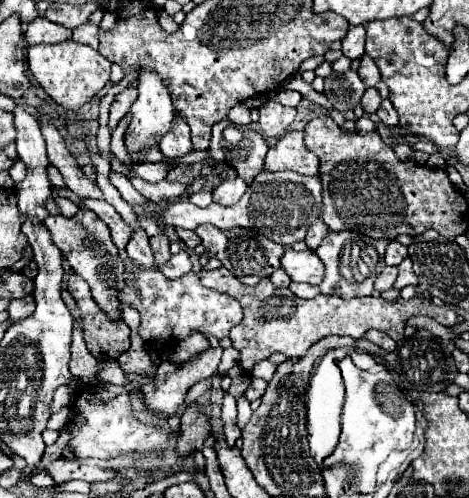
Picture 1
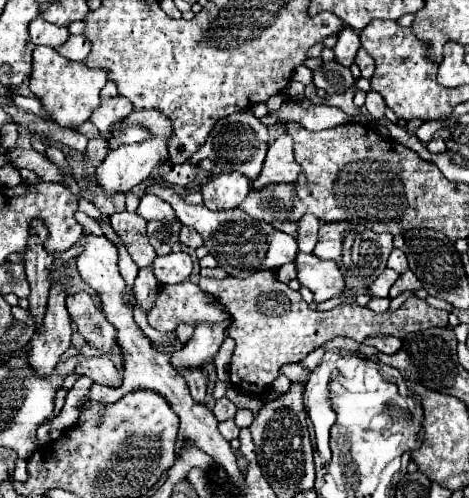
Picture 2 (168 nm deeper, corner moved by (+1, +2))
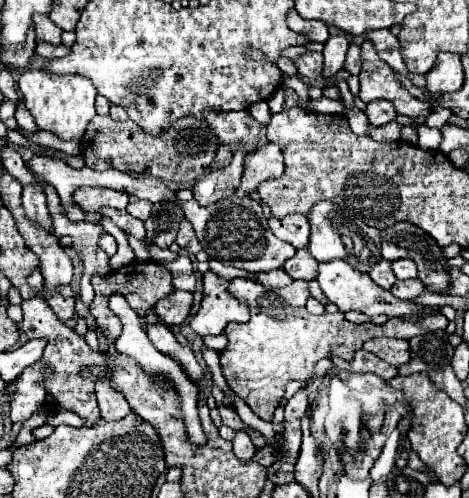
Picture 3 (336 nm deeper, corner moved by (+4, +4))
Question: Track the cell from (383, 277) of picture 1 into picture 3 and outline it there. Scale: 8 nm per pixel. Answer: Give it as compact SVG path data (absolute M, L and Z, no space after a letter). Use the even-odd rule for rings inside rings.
M386 259L378 261L378 263L370 269L370 277L372 277L372 281L374 281L376 285L380 285L382 289L390 289L390 287L394 285L394 281L396 281L396 277L394 277L394 273L392 273L392 263L386 261Z

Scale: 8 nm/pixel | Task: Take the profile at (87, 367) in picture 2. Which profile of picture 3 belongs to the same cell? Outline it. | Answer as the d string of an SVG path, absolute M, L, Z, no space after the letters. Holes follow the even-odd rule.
M106 367L104 377L96 383L96 397L102 417L106 417L106 421L120 421L132 411L124 395L110 387L110 367Z

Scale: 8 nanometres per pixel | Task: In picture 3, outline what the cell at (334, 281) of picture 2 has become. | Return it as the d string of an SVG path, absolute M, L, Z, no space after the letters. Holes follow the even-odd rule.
M330 261L330 263L320 263L318 265L318 283L320 283L320 289L322 293L340 309L340 311L360 311L360 313L366 313L368 317L374 317L374 315L386 315L388 319L394 319L394 317L400 317L400 319L422 319L424 315L428 313L434 313L436 309L432 307L422 307L422 305L416 305L412 301L402 301L402 299L396 299L392 297L390 291L384 291L380 289L370 277L368 273L360 273L356 269L352 269L352 265L348 265L346 261Z

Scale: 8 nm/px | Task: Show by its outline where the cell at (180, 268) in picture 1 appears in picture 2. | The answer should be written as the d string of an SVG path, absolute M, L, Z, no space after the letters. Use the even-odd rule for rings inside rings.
M185 251L169 253L153 261L153 273L159 279L159 283L179 283L191 275L191 269L191 257Z

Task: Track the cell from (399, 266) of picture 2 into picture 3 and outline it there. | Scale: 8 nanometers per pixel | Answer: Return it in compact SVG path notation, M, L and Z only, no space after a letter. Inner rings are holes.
M398 259L392 261L392 269L396 273L398 279L416 279L418 271L416 271L416 263L412 259Z

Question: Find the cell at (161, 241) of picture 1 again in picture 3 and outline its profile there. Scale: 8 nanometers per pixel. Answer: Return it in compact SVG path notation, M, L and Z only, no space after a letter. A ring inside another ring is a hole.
M176 201L154 203L152 213L150 213L148 221L144 223L146 241L150 241L162 249L168 249L168 245L174 243L174 239L176 239L176 231L178 231L178 225L182 219L184 219L182 207Z

